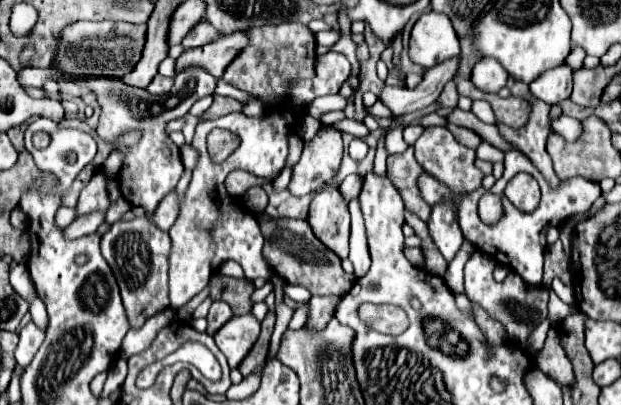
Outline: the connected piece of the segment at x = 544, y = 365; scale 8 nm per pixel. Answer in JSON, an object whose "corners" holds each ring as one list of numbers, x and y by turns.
{"corners":[[551,327,545,339,545,347,537,353,535,357,537,367,549,375,553,381,557,381,559,385,569,385,573,383,573,369,571,363,567,359,567,355,563,353,563,347,559,343,559,335,557,331]]}

